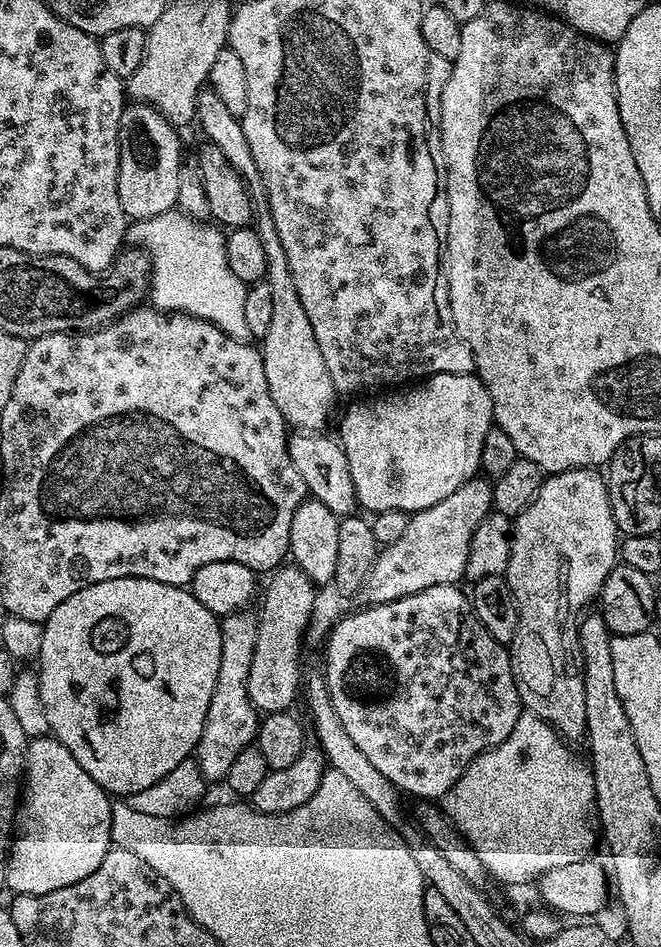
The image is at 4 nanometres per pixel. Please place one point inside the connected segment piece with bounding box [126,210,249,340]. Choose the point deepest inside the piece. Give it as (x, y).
(190, 274)

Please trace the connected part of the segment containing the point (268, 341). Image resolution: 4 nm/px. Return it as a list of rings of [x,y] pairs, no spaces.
[[[203,90],[196,99],[195,123],[200,124],[204,131],[203,139],[218,146],[228,165],[244,181],[249,197],[255,201],[254,227],[258,238],[262,238],[262,251],[266,254],[266,282],[273,293],[272,320],[262,337],[266,386],[270,386],[270,398],[274,398],[274,406],[278,406],[289,429],[320,432],[327,429],[324,427],[332,416],[338,393],[334,382],[330,382],[326,362],[322,362],[322,350],[318,350],[318,342],[314,338],[314,329],[310,327],[310,318],[306,318],[302,298],[298,298],[298,290],[294,290],[294,274],[290,274],[290,262],[286,262],[286,250],[282,247],[282,238],[278,238],[278,226],[274,226],[274,218],[268,209],[264,183],[258,174],[258,166],[254,166],[254,154],[250,154],[250,146],[246,143],[241,117],[230,114],[218,94]]]

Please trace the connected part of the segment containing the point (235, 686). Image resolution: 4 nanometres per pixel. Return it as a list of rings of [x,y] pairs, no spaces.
[[[233,614],[220,620],[222,634],[222,662],[218,666],[218,682],[214,682],[214,694],[210,698],[210,710],[206,710],[206,722],[202,726],[202,738],[196,744],[194,759],[200,773],[209,782],[228,780],[234,758],[242,754],[256,738],[258,713],[250,702],[248,678],[250,662],[254,660],[256,641],[256,616]]]

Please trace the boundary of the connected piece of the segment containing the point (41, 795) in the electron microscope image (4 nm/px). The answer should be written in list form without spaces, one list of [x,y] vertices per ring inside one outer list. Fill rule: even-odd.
[[[48,734],[38,737],[37,740],[29,739],[24,754],[22,799],[18,804],[18,811],[14,821],[14,835],[8,853],[8,879],[6,887],[9,888],[9,893],[46,894],[50,890],[62,890],[62,886],[70,886],[74,882],[82,882],[82,878],[94,874],[94,870],[98,870],[98,866],[102,866],[102,858],[106,858],[109,848],[113,847],[112,831],[110,830],[112,806],[113,801],[110,799],[109,793],[105,792],[102,786],[98,786],[98,782],[94,782],[94,778],[90,778],[90,774],[86,774],[86,770],[82,770],[82,766],[78,766],[78,758],[74,758],[74,754],[70,754],[70,750],[66,750],[66,746],[61,740],[55,739]]]

